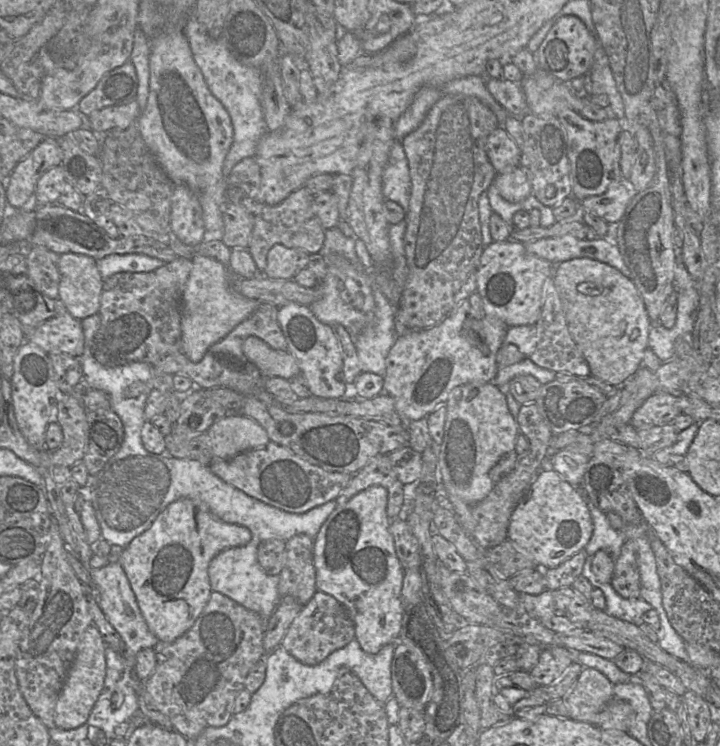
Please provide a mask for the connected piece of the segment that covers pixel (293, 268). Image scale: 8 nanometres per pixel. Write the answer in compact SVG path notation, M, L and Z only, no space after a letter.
M274 245L267 254L265 270L258 275L270 279L293 279L299 271L307 268L309 255L301 249Z

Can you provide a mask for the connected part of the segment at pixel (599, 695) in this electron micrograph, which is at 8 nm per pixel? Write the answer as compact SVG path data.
M583 667L575 685L564 698L569 718L592 722L593 716L614 698L613 686L614 684L597 669Z

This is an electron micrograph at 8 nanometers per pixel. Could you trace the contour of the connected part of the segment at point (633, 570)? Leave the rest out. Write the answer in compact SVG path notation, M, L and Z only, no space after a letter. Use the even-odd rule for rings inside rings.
M626 540L622 545L610 584L623 598L640 597L640 575L633 541Z

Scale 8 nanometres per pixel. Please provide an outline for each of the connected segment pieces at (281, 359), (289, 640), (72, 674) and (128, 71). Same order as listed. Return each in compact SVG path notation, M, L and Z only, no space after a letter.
M251 336L244 340L242 352L265 378L280 377L290 381L301 371L288 351L274 350L263 340Z
M317 590L292 621L280 646L301 663L313 666L354 639L355 626L346 608L330 594Z
M91 624L83 633L75 658L59 694L55 712L55 726L64 730L76 729L89 718L103 687L106 676L106 644L99 630Z
M129 60L107 72L96 87L79 102L77 109L84 116L105 107L128 103L136 99L138 79L134 64Z

